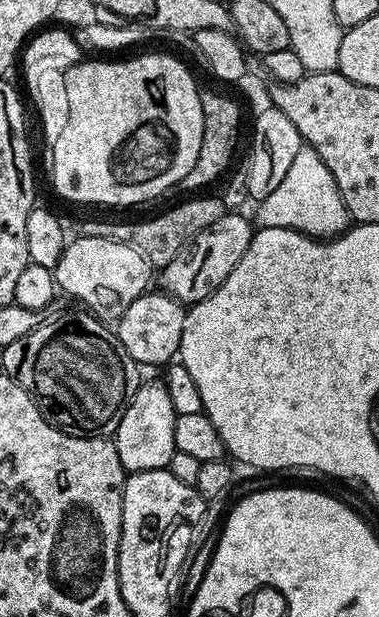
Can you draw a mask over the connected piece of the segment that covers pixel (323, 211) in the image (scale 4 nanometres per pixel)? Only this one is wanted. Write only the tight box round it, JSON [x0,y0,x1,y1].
[256,144,351,239]

